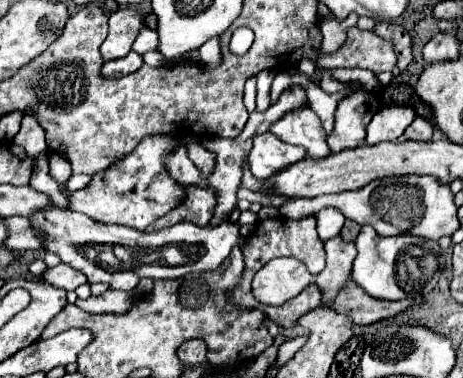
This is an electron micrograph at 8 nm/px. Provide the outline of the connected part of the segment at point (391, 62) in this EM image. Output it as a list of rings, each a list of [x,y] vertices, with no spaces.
[[[349,28],[345,44],[331,54],[319,52],[317,66],[321,70],[331,68],[365,68],[375,74],[393,70],[397,64],[393,46],[389,40],[379,38],[371,30]]]

